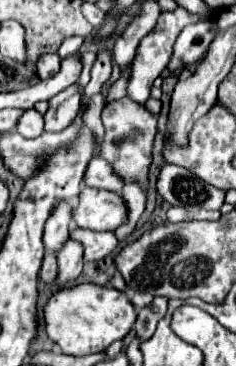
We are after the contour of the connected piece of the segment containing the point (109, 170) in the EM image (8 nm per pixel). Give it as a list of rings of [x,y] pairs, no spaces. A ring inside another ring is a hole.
[[[93,156],[91,164],[87,164],[83,184],[91,186],[91,188],[111,190],[111,192],[121,192],[121,188],[123,188],[121,178],[117,178],[113,174],[113,166],[107,164],[107,160],[103,160],[101,156]]]

